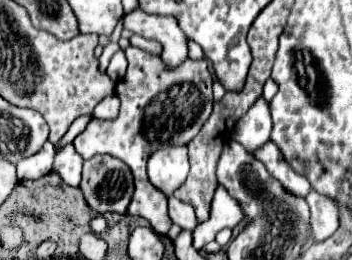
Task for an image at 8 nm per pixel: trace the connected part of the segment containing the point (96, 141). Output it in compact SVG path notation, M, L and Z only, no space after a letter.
M128 47L124 53L128 59L128 71L116 85L116 95L120 99L118 117L94 119L94 121L90 121L92 115L78 117L74 125L66 131L66 135L56 143L56 151L64 149L74 141L74 147L82 159L90 159L94 155L106 153L124 161L132 169L134 187L136 187L132 201L128 205L128 215L144 217L146 221L150 221L156 233L164 235L170 227L166 197L148 181L146 161L150 153L154 153L156 149L188 145L198 135L198 131L202 129L202 125L212 113L214 79L204 59L202 61L188 59L184 61L184 65L176 69L168 69L154 53L148 53L144 49Z

